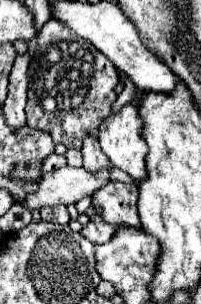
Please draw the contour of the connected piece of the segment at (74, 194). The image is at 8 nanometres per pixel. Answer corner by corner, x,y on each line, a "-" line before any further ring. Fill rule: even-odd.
64,165
56,173
44,173
38,179
38,189
18,205
30,211
40,211
42,207
54,205
70,205
86,195
92,195
108,181
110,181
110,167
98,173
86,173
84,167

